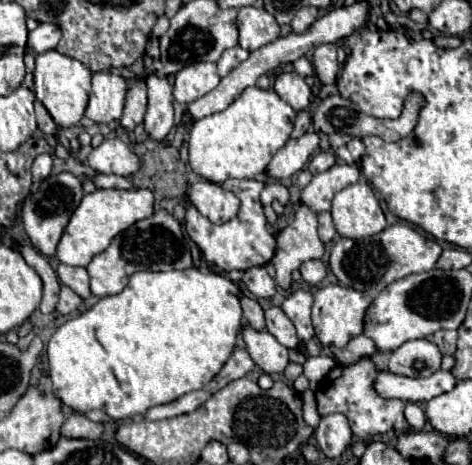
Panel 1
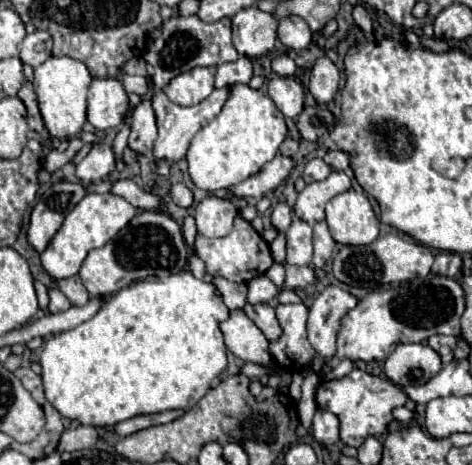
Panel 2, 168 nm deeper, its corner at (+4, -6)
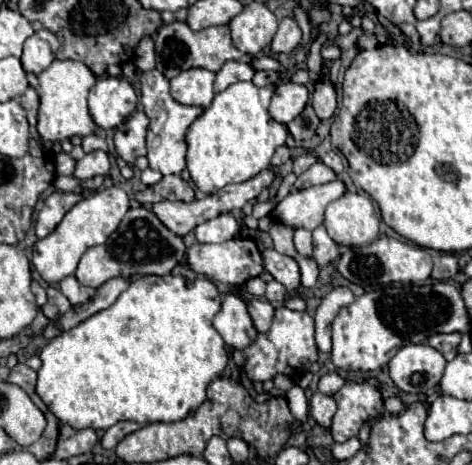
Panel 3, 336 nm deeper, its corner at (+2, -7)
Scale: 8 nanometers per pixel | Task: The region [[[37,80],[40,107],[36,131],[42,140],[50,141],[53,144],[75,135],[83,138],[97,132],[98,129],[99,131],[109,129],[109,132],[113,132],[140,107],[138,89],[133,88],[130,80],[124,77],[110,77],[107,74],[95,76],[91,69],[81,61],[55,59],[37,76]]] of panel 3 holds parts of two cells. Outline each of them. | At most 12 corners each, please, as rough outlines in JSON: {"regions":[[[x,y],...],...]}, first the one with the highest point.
{"regions":[[[55,59],[37,76],[37,129],[54,143],[98,131],[88,109],[98,76]],[[98,76],[88,109],[113,132],[140,107],[124,77]]]}

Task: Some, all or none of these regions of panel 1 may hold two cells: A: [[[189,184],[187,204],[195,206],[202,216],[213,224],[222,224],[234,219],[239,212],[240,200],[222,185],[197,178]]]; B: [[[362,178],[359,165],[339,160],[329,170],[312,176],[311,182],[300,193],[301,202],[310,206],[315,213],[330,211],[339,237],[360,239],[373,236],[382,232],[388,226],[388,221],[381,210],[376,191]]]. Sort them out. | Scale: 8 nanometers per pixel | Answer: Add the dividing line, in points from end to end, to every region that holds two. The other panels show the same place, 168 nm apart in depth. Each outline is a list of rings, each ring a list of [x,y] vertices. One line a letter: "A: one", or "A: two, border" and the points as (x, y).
A: one
B: two, border (362, 179), (343, 187), (332, 198), (330, 210)

